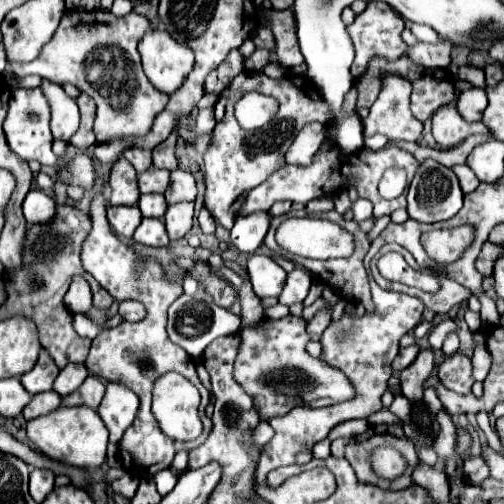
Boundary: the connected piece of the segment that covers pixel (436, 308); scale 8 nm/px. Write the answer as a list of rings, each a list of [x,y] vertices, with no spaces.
[[[377,258],[371,260],[371,274],[373,274],[375,282],[377,282],[381,288],[385,288],[385,290],[395,290],[395,292],[405,292],[405,294],[409,294],[409,296],[417,296],[417,298],[421,298],[421,300],[425,302],[425,306],[427,306],[429,310],[433,310],[435,314],[449,312],[453,306],[459,306],[459,304],[467,302],[467,300],[473,296],[473,292],[469,292],[469,288],[463,288],[461,284],[457,284],[457,282],[453,282],[453,280],[449,280],[449,278],[443,278],[443,276],[439,276],[439,286],[441,286],[439,292],[433,292],[433,294],[431,294],[431,292],[421,292],[421,290],[417,290],[417,288],[409,288],[409,286],[399,284],[399,282],[389,282],[389,280],[385,280],[385,278],[379,274],[375,262],[377,262]]]

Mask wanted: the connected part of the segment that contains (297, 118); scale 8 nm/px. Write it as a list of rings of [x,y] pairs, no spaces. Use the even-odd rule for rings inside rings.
[[[241,72],[227,88],[227,98],[223,102],[215,104],[215,118],[217,124],[211,134],[211,146],[209,152],[205,152],[205,208],[215,216],[215,220],[231,230],[235,222],[235,214],[239,212],[241,204],[245,202],[245,196],[249,190],[259,186],[267,180],[275,170],[285,166],[285,152],[299,134],[299,130],[309,122],[327,124],[329,122],[329,104],[321,98],[317,88],[313,88],[313,82],[307,80],[307,76],[289,74],[283,78],[269,78],[261,72]],[[257,90],[267,96],[279,98],[279,112],[277,116],[265,124],[259,130],[243,130],[235,116],[233,116],[233,104],[243,92]]]

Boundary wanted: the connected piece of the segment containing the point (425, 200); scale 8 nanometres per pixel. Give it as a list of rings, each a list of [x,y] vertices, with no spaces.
[[[425,160],[419,164],[411,186],[407,194],[407,212],[409,218],[419,220],[419,222],[439,222],[439,220],[449,220],[453,218],[463,206],[463,192],[459,186],[459,180],[455,172],[435,160]]]

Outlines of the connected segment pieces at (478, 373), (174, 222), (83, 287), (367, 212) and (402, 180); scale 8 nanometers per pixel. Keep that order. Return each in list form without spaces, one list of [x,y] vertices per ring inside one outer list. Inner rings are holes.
[[[479,344],[475,348],[475,354],[473,354],[473,376],[475,380],[485,380],[489,368],[491,368],[491,354],[487,350],[485,344]]]
[[[179,202],[169,206],[163,220],[167,226],[169,240],[183,238],[193,226],[193,202]]]
[[[73,276],[71,286],[63,300],[71,312],[81,312],[81,314],[87,312],[93,306],[91,304],[91,288],[89,288],[87,280],[83,276]]]
[[[360,198],[352,205],[352,208],[354,213],[353,219],[357,220],[357,222],[370,219],[371,214],[373,214],[373,204],[369,200]]]
[[[391,168],[387,169],[378,185],[378,190],[381,192],[383,198],[391,200],[391,198],[397,198],[407,186],[407,178],[405,178],[405,172],[402,169]]]

